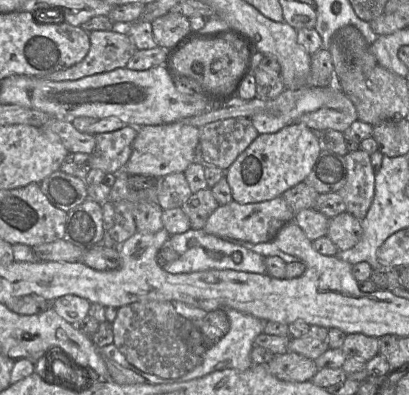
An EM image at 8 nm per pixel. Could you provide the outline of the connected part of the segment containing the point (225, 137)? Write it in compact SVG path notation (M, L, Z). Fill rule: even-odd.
M247 117L211 122L200 128L200 154L207 166L226 171L258 135L251 119Z

